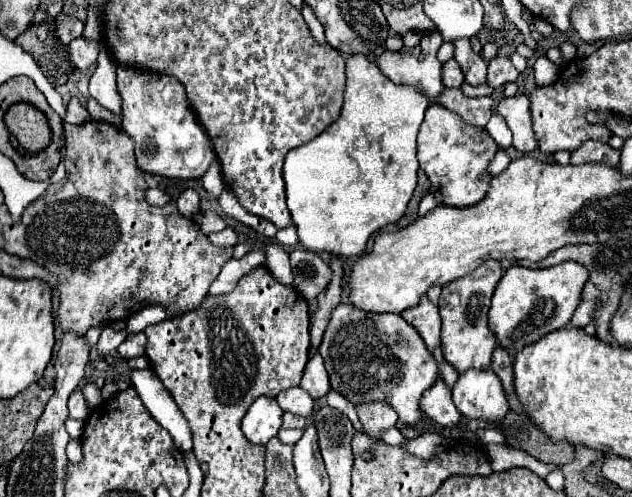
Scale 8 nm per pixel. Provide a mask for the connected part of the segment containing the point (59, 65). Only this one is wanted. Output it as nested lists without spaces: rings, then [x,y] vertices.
[[[44,20],[42,24],[30,26],[24,34],[20,34],[16,38],[16,44],[34,56],[46,78],[56,80],[58,76],[68,76],[76,68],[68,60],[68,50],[58,44],[54,28],[54,22]]]

